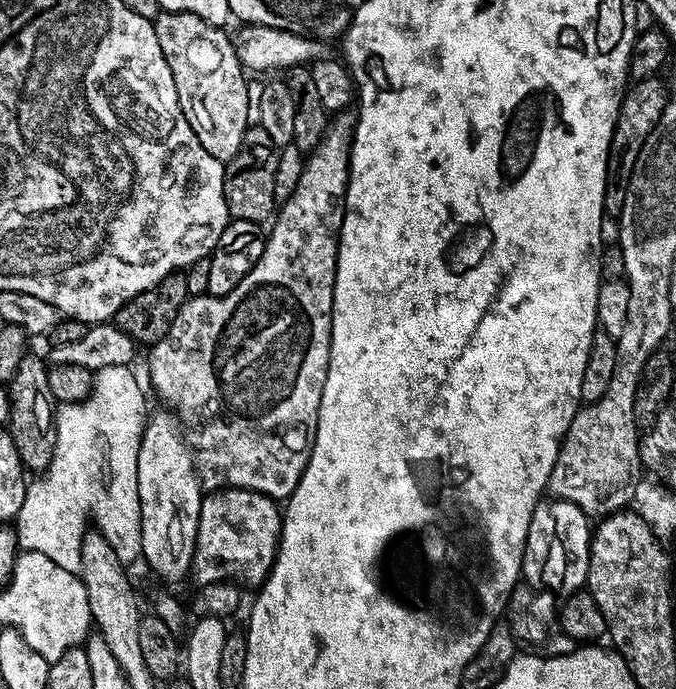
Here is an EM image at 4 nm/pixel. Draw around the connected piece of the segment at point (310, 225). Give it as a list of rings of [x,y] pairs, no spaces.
[[[351,111],[335,113],[328,121],[328,129],[318,146],[307,157],[302,170],[302,178],[298,178],[298,186],[289,200],[279,205],[274,216],[274,223],[266,236],[262,250],[262,258],[256,265],[230,290],[228,296],[194,296],[187,300],[178,310],[170,330],[158,343],[151,345],[148,356],[148,376],[152,379],[152,388],[160,395],[161,405],[167,406],[180,422],[188,449],[192,452],[192,461],[196,467],[196,475],[200,478],[200,487],[204,490],[222,488],[245,488],[251,492],[260,492],[263,496],[271,496],[277,502],[287,501],[288,496],[298,486],[302,474],[308,465],[308,459],[314,446],[316,427],[318,426],[318,406],[322,402],[322,390],[326,386],[326,370],[330,362],[330,342],[332,341],[332,303],[334,302],[334,278],[336,277],[336,259],[340,241],[338,233],[344,221],[344,199],[348,189],[348,171],[350,170],[350,150],[352,135],[356,133],[357,117]]]

